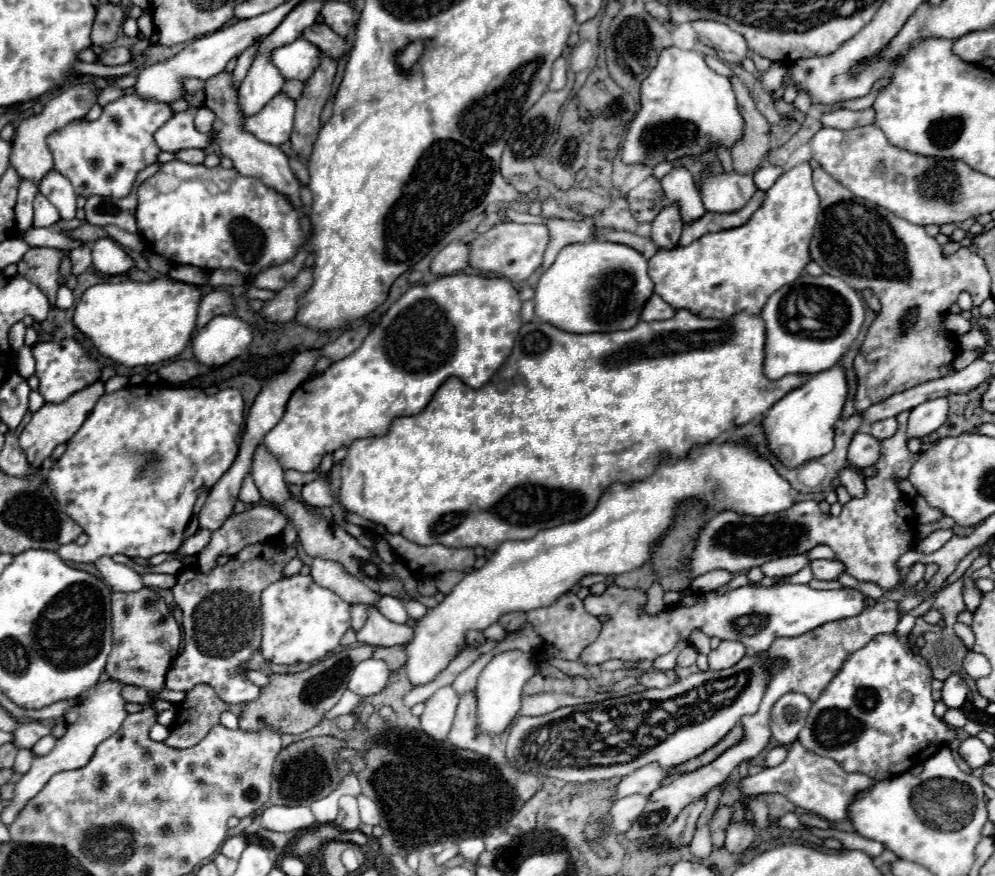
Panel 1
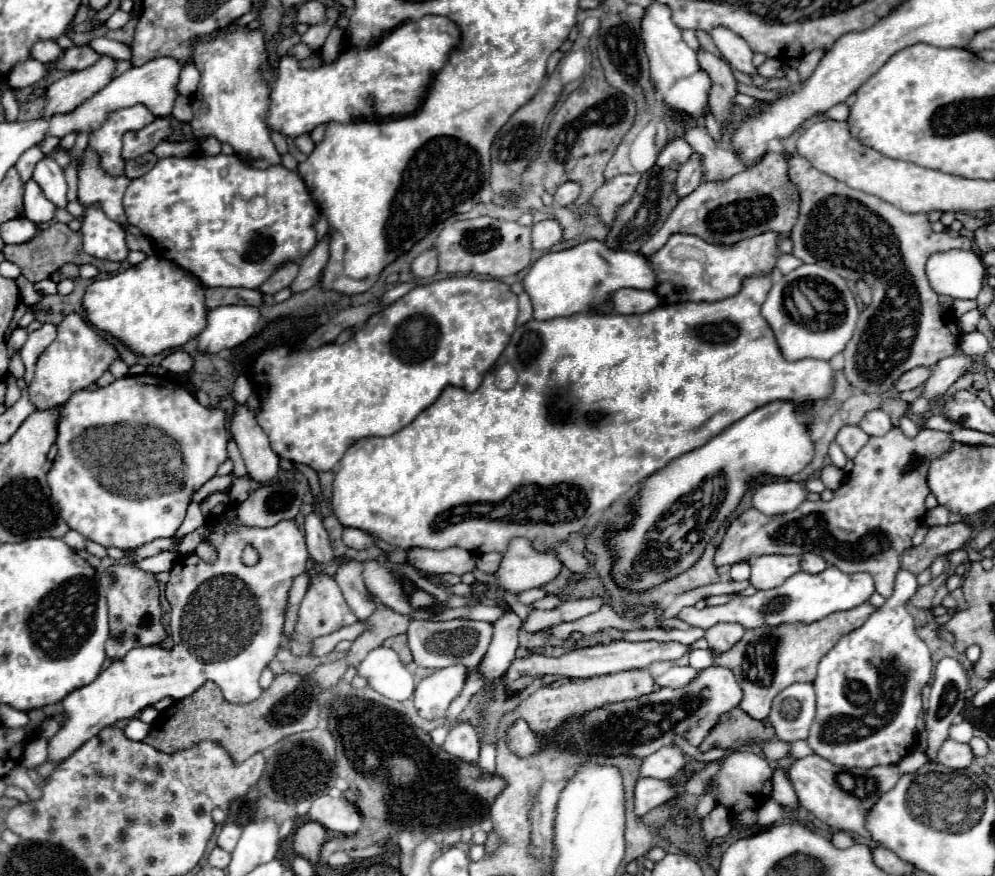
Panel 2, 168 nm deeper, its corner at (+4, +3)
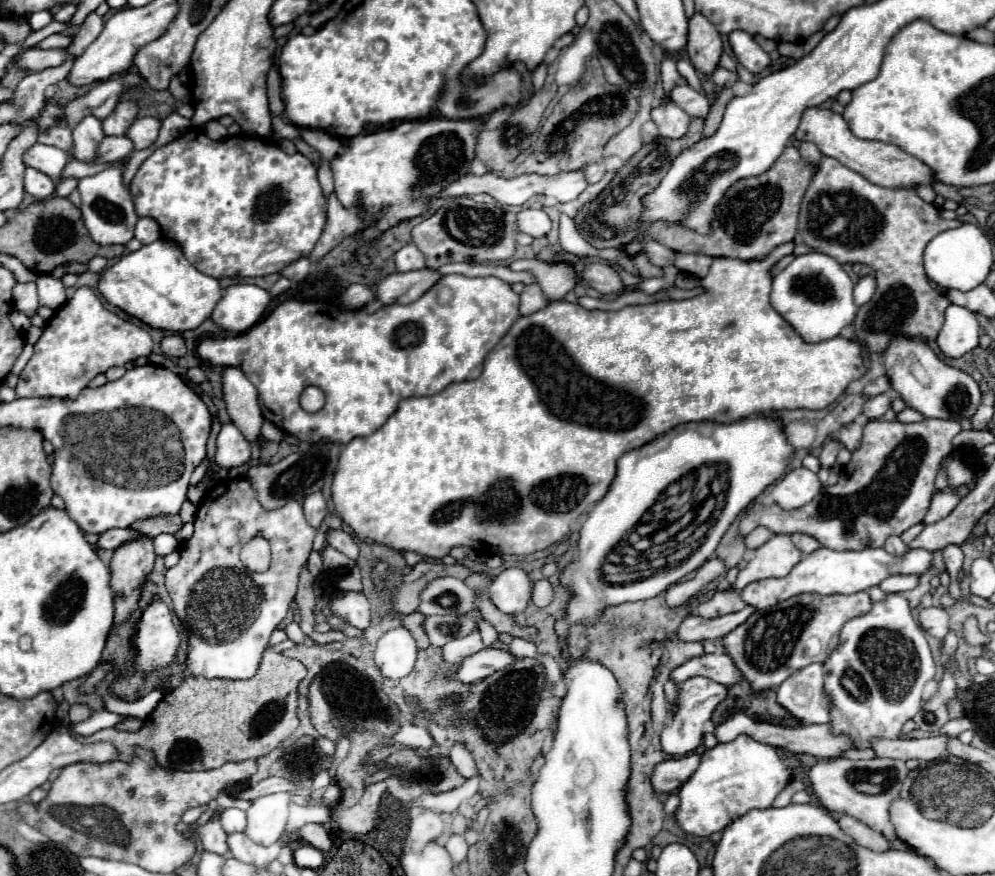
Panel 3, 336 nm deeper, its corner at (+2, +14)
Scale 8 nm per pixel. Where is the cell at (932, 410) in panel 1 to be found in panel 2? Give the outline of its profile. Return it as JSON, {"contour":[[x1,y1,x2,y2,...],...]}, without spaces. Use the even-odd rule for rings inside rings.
{"contour":[[956,352,952,356,946,356,942,360,938,360,934,366,932,366,932,374,930,378,926,380,926,388,924,388,924,394,912,404,912,410,916,414,924,414,930,410,930,402,938,396,942,396,948,386,952,386,968,368,972,366,972,358,962,354,962,352]]}

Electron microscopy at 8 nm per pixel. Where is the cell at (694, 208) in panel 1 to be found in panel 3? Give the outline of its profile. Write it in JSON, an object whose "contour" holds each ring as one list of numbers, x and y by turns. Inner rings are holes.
{"contour":[[672,101,668,105,658,105,652,109,652,121,658,125,658,131,666,139,678,139,688,133,690,117]]}

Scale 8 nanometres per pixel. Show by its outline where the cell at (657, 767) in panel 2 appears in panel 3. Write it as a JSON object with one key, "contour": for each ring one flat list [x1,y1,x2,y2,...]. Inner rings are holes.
{"contour":[[692,677,684,683,680,683,680,695,678,695,678,703,680,709,678,713,672,717,670,725,664,727,662,731,662,751,670,757,684,757,688,753,692,753,698,745,700,745,700,737,704,733,704,729,708,727,708,721,716,709,716,705,726,697,726,687,706,679,706,677]]}

